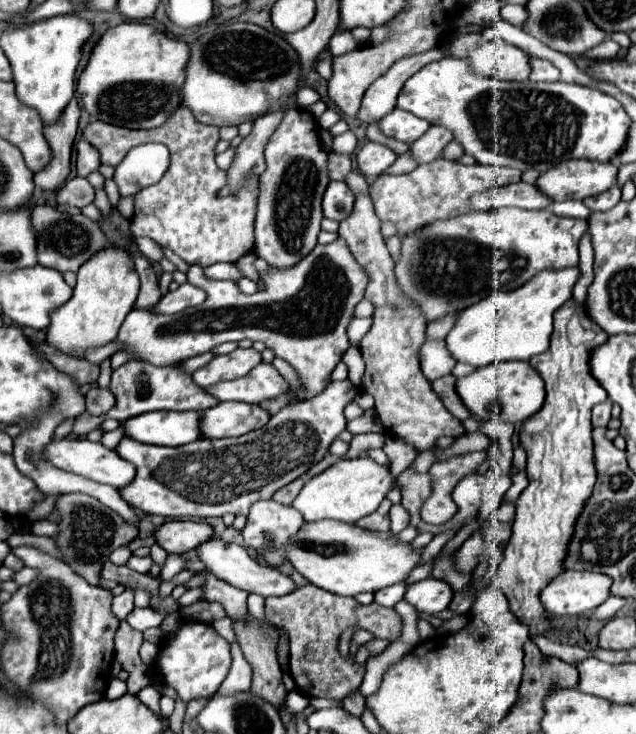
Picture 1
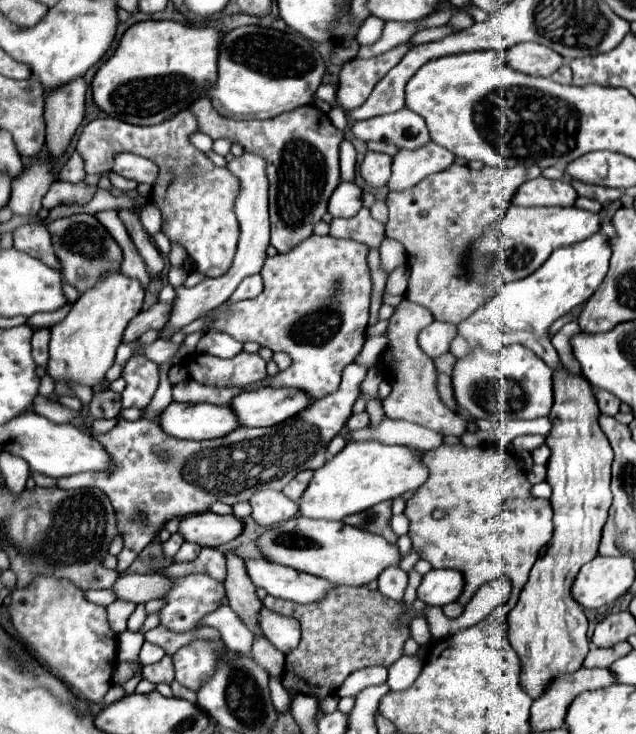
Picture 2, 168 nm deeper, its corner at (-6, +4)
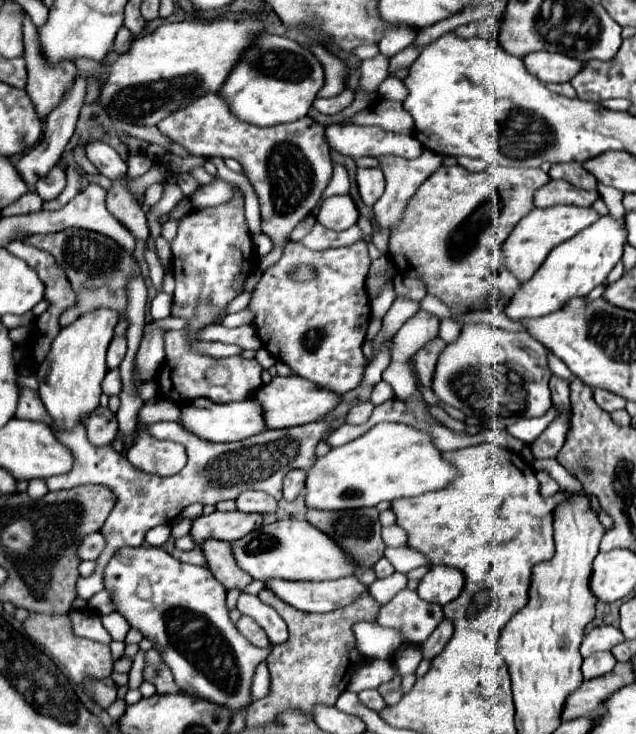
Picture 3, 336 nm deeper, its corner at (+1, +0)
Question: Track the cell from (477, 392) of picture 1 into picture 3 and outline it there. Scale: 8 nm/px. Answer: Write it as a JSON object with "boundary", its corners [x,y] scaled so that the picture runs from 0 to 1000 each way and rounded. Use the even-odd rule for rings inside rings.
{"boundary":[[[730,439],[723,458],[714,466],[701,469],[701,474],[692,480],[676,529],[692,542],[692,548],[726,559],[733,567],[752,567],[764,575],[783,575],[802,580],[818,569],[846,569],[865,559],[868,548],[862,520],[868,507],[858,499],[862,499],[862,477],[849,466],[843,466],[833,455],[799,452],[758,439],[752,441]]]}

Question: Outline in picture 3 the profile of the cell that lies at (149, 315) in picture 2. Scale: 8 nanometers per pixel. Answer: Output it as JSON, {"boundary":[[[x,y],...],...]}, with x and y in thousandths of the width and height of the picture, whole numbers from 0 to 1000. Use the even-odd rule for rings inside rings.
{"boundary":[[[189,458],[189,460],[179,460],[170,471],[170,485],[167,485],[167,499],[170,504],[179,504],[189,499],[189,493],[195,490],[195,482],[198,482],[198,458]]]}

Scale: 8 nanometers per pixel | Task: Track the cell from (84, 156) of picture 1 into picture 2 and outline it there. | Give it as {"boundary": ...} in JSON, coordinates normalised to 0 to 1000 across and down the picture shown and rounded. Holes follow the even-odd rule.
{"boundary":[[[115,207],[108,221],[99,226],[96,237],[93,237],[93,245],[105,245],[105,248],[124,248],[134,243],[134,221],[127,215],[127,210]]]}

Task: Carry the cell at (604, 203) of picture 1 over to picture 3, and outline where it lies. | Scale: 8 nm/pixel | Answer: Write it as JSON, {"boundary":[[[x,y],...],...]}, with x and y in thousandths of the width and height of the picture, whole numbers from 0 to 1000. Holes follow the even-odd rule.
{"boundary":[[[896,221],[896,223],[871,223],[865,229],[865,243],[877,245],[890,245],[899,248],[903,253],[915,256],[915,259],[937,259],[937,243],[921,234],[915,226],[909,226],[909,221]]]}

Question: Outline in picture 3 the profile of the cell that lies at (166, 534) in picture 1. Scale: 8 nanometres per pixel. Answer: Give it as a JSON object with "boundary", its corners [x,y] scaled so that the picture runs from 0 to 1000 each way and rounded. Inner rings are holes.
{"boundary":[[[333,698],[321,700],[305,708],[299,728],[305,730],[308,741],[321,738],[321,733],[340,733],[340,736],[355,736],[368,738],[390,725],[409,719],[415,711],[415,703],[409,700],[387,700],[387,698]]]}

